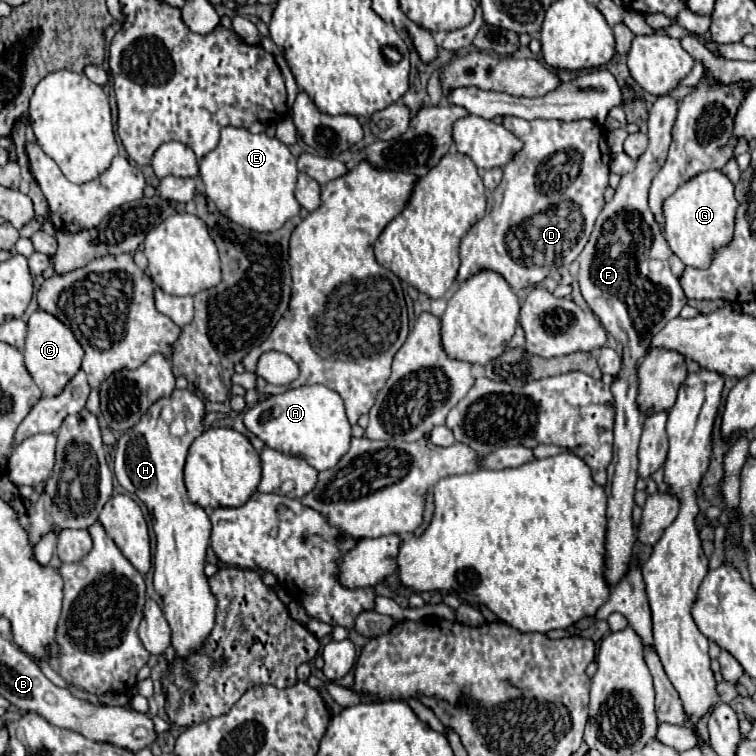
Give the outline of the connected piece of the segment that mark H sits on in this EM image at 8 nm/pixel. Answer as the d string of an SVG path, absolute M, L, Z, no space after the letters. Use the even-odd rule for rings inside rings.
M174 389L172 395L152 403L148 413L122 433L114 455L118 483L126 491L138 495L152 513L152 529L156 533L154 589L164 601L164 613L172 629L172 645L180 657L200 649L200 643L204 643L214 627L216 609L216 599L204 575L212 525L206 511L190 501L184 485L186 455L192 441L204 433L204 417L204 399L198 397L194 389Z

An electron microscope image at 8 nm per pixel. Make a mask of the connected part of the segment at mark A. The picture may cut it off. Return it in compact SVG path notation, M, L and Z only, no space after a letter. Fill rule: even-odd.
M304 385L304 387L290 389L282 395L266 397L266 401L256 403L252 409L248 409L244 413L244 425L248 427L250 433L260 437L268 447L272 447L280 453L286 453L286 455L300 455L316 471L334 467L350 447L350 423L348 423L346 411L344 411L344 401L340 399L340 395L336 395L336 391L332 391L324 385Z

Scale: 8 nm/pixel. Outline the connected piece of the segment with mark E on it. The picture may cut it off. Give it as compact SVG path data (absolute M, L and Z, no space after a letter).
M224 127L220 131L220 143L214 151L204 155L200 161L200 179L204 183L204 191L208 199L212 199L222 215L232 219L234 223L258 231L258 233L270 233L280 229L288 219L300 213L300 203L294 197L294 187L296 187L296 157L290 153L288 145L278 141L276 137L268 137L266 133L252 135L244 127Z

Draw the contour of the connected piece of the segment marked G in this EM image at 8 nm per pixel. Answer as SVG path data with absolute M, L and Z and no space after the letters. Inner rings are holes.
M702 171L690 181L682 183L662 205L666 219L664 233L672 253L684 265L698 269L708 267L714 249L726 245L732 239L736 209L738 201L734 197L734 185L722 171Z

